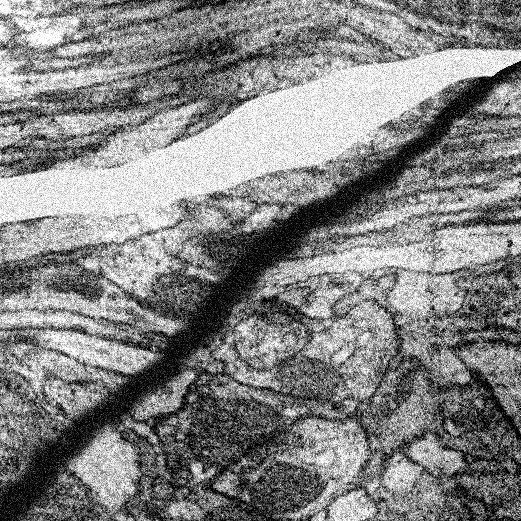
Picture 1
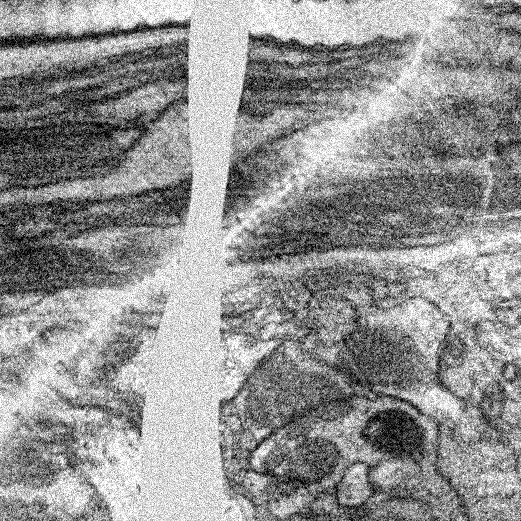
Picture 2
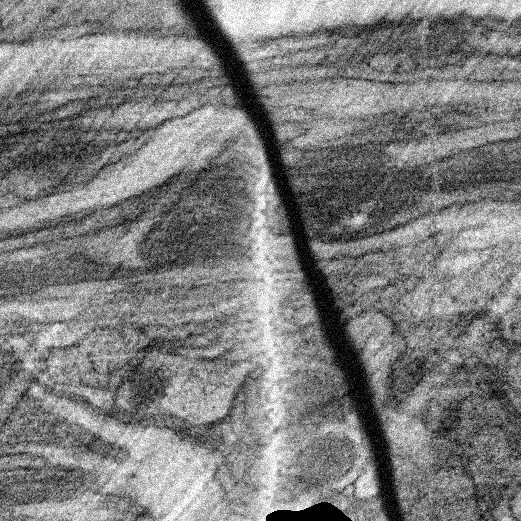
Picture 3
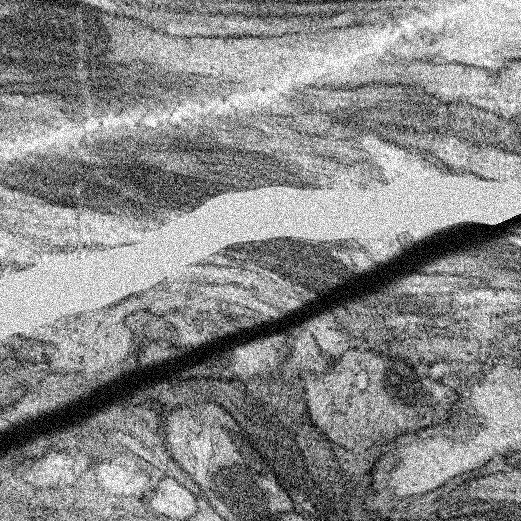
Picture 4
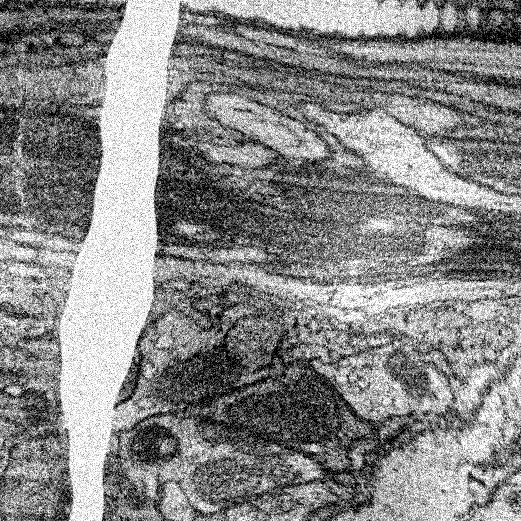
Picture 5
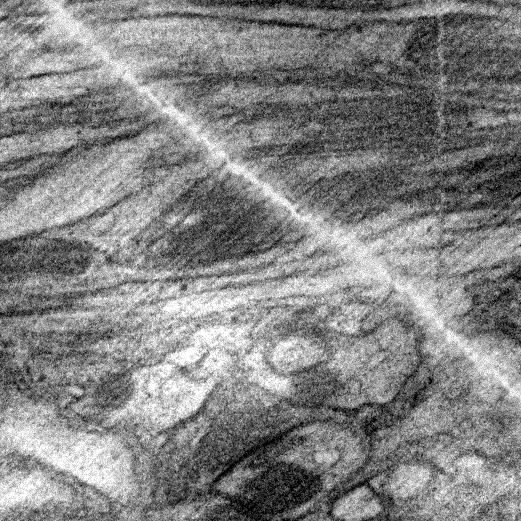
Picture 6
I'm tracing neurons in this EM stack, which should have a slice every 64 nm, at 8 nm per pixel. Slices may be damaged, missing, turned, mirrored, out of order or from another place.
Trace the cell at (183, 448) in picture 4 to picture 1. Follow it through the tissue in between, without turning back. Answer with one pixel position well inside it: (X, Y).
(304, 473)

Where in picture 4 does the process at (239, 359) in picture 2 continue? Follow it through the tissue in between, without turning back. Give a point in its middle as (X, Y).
(368, 402)

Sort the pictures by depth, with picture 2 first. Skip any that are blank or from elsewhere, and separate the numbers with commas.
2, 5, 3, 1, 6, 4

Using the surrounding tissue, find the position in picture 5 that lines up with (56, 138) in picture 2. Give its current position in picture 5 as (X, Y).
(487, 146)

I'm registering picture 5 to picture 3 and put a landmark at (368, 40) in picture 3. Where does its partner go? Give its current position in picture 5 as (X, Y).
(83, 18)

